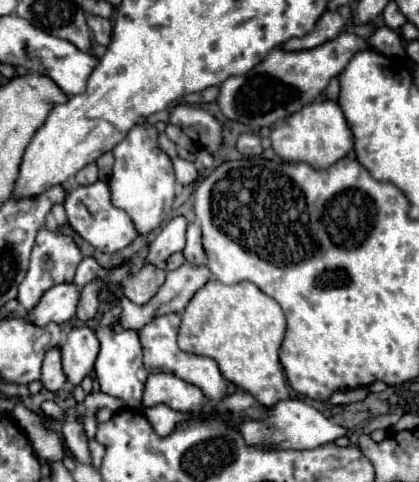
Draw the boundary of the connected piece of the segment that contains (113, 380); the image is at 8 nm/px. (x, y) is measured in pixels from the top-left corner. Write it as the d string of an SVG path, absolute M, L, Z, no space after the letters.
M119 302L111 304L111 308L101 316L97 328L95 328L95 336L101 342L101 350L99 356L95 360L95 376L99 380L101 392L121 398L129 408L139 410L141 404L141 394L145 388L145 380L147 380L147 370L143 366L143 354L141 354L141 342L139 342L139 334L135 330L119 330L115 332L113 326L119 322L121 316L121 306Z

